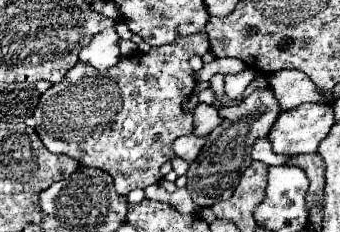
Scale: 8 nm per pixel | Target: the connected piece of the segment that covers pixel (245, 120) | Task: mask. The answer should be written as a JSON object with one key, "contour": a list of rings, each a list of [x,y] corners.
{"contour":[[[272,89],[254,91],[240,105],[230,109],[222,107],[218,111],[222,113],[222,125],[218,125],[218,129],[214,129],[214,133],[208,135],[202,147],[202,153],[190,163],[190,169],[186,171],[186,177],[188,177],[186,189],[198,207],[212,207],[214,203],[226,201],[232,197],[242,173],[252,163],[250,155],[252,155],[254,141],[268,135],[280,111],[282,111],[280,103],[274,97]]]}

